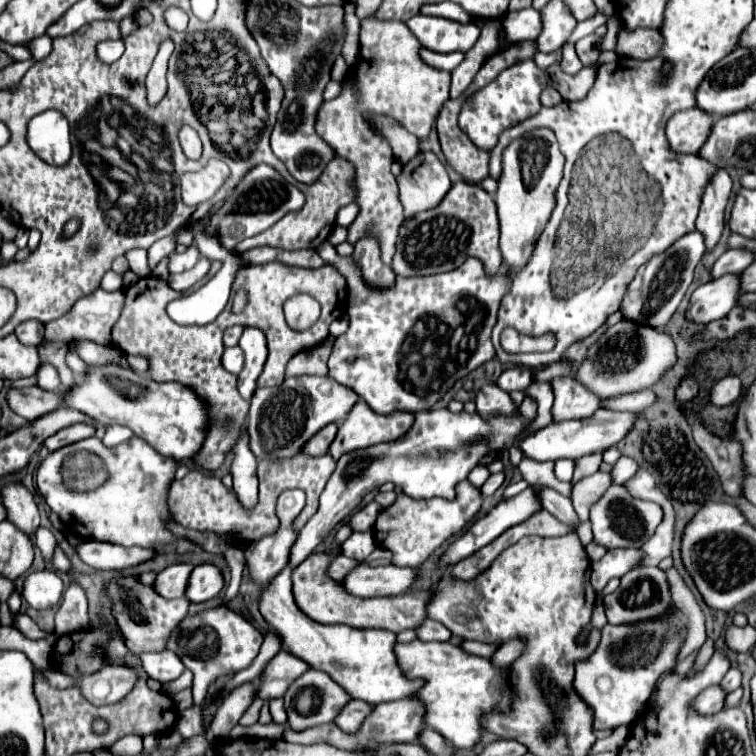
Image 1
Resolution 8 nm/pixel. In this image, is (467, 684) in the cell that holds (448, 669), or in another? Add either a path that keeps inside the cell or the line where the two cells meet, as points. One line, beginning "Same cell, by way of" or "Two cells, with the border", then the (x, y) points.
Same cell, by way of (454, 681)

